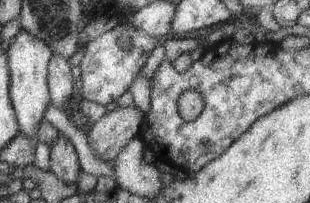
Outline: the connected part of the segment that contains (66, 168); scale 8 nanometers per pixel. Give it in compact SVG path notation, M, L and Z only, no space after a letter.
M60 131L57 133L59 135L49 147L49 171L53 172L53 175L63 183L76 184L80 171L77 154L71 142Z

